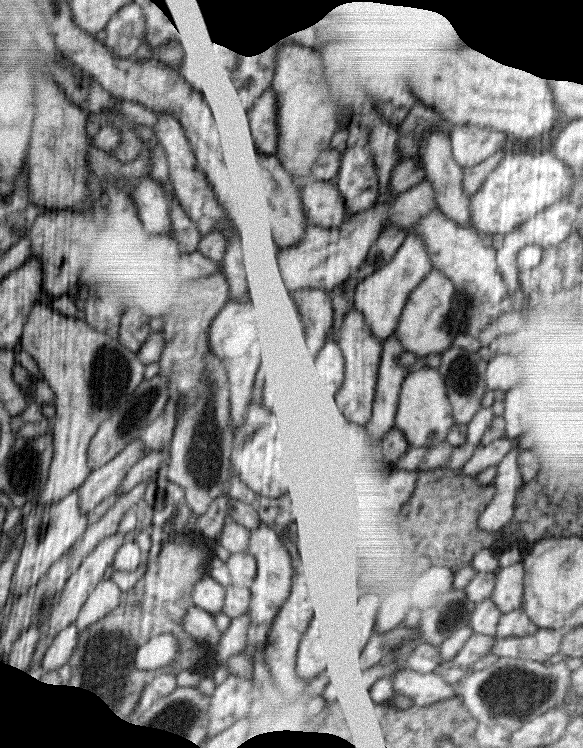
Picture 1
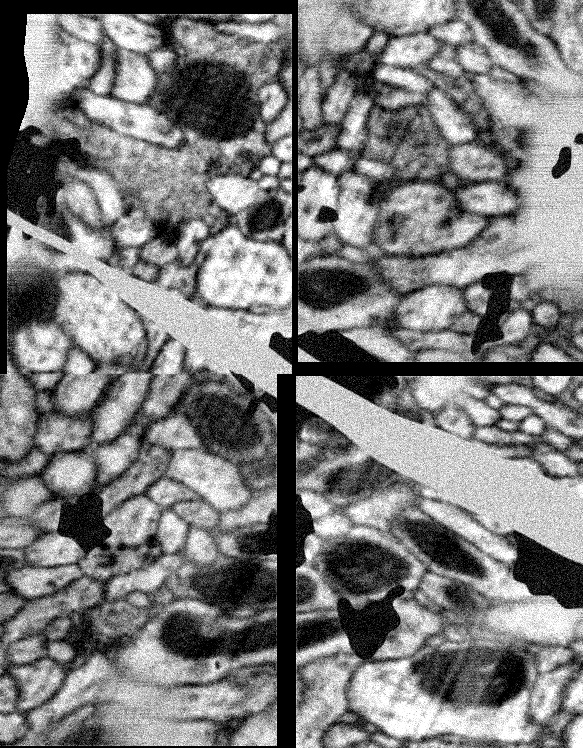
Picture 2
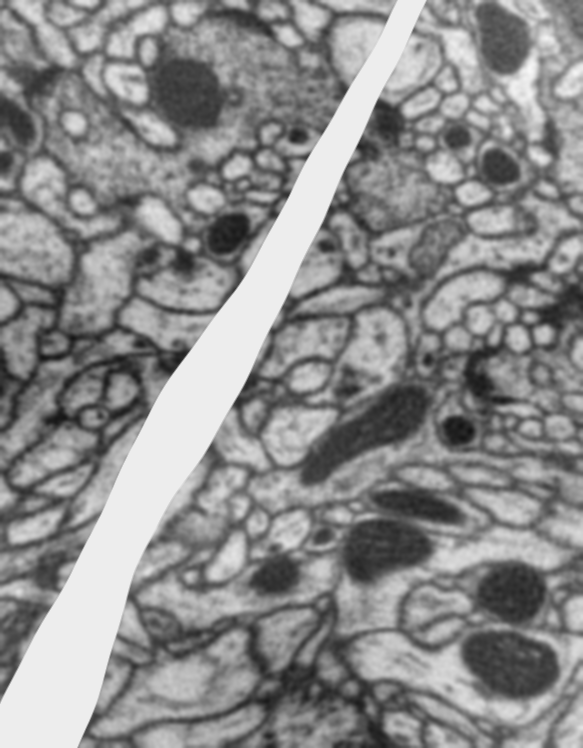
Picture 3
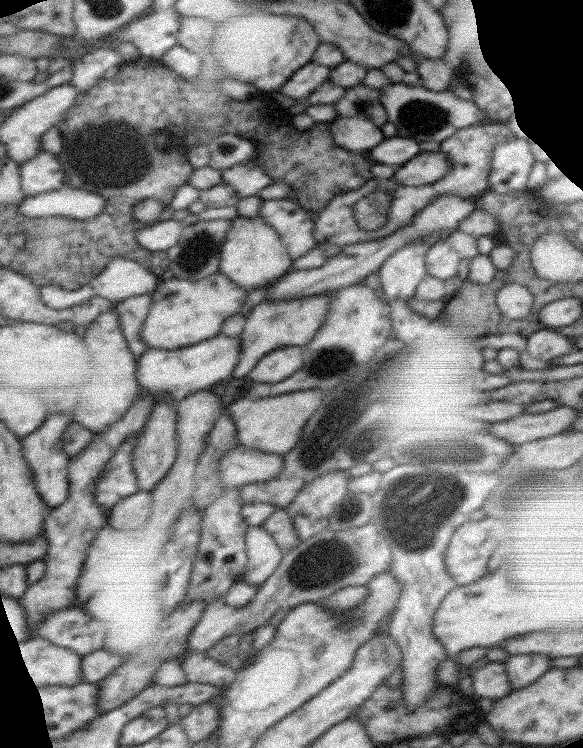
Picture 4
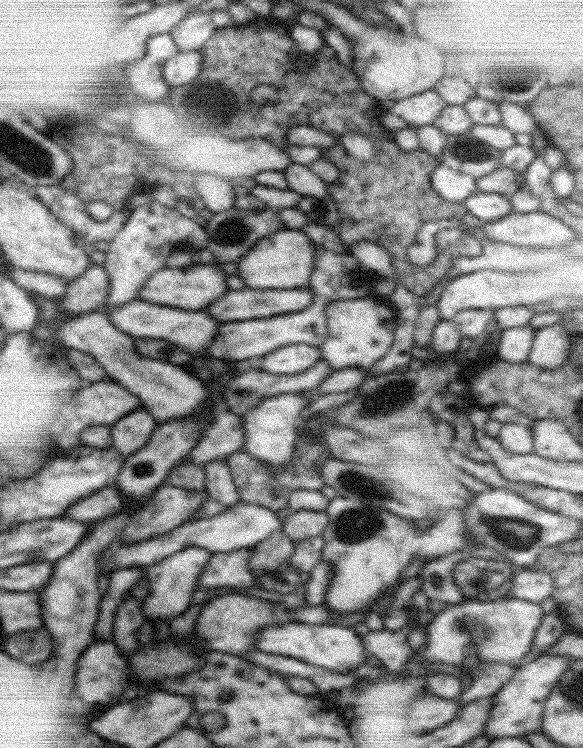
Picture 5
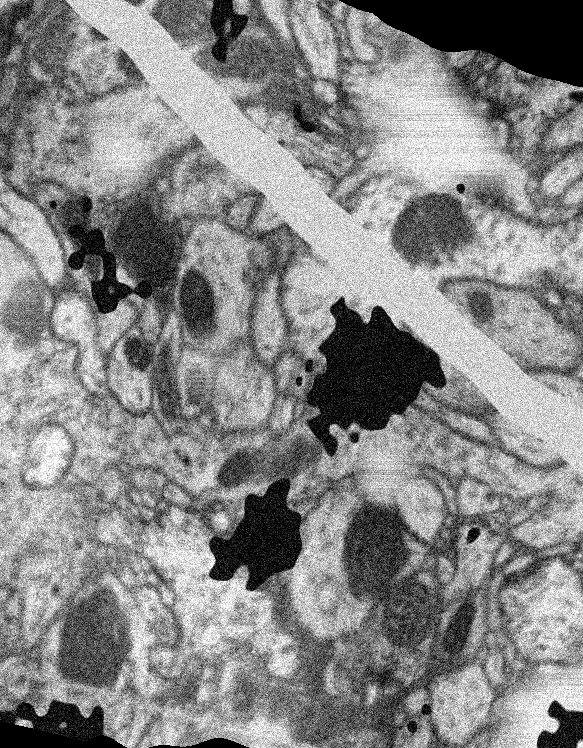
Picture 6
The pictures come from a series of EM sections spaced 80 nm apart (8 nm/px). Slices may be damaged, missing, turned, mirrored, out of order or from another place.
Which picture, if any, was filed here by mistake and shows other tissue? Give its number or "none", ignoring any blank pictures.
6

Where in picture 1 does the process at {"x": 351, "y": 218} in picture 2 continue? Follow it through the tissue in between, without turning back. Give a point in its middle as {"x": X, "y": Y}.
{"x": 416, "y": 460}

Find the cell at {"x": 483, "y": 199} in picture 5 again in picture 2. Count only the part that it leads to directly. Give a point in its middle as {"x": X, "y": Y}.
{"x": 470, "y": 163}

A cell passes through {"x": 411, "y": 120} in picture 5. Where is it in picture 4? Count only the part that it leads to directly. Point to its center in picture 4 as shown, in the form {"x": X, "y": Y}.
{"x": 310, "y": 76}

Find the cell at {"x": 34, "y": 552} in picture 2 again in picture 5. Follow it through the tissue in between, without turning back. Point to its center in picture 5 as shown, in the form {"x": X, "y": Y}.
{"x": 29, "y": 578}

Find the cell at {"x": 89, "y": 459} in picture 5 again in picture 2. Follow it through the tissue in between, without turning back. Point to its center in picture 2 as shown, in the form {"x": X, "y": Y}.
{"x": 21, "y": 499}

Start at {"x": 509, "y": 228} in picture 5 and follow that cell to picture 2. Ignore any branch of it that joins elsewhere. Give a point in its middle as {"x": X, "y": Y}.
{"x": 493, "y": 200}

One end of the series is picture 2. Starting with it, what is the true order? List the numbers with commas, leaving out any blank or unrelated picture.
2, 4, 3, 1, 5

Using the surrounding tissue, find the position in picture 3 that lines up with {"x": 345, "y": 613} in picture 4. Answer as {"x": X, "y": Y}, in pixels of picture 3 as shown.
{"x": 281, "y": 632}

